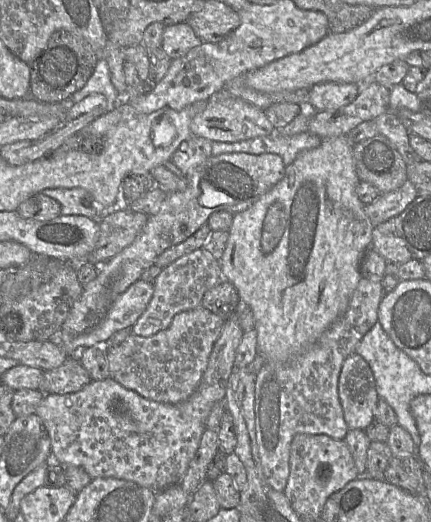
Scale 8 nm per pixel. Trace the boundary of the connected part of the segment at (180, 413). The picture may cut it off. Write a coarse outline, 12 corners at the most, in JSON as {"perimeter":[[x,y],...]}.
{"perimeter":[[225,320],[177,404],[110,377],[45,394],[51,459],[156,493],[179,484],[243,334]]}

